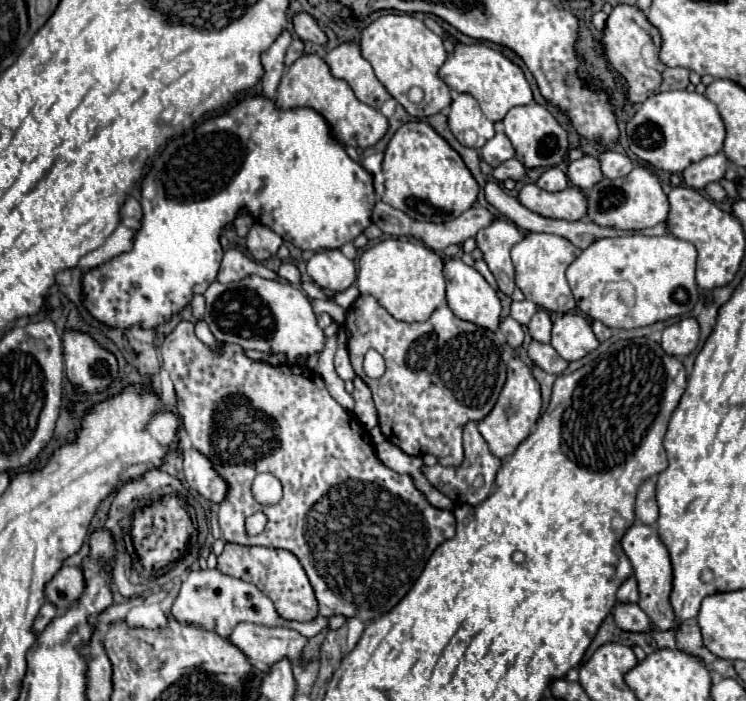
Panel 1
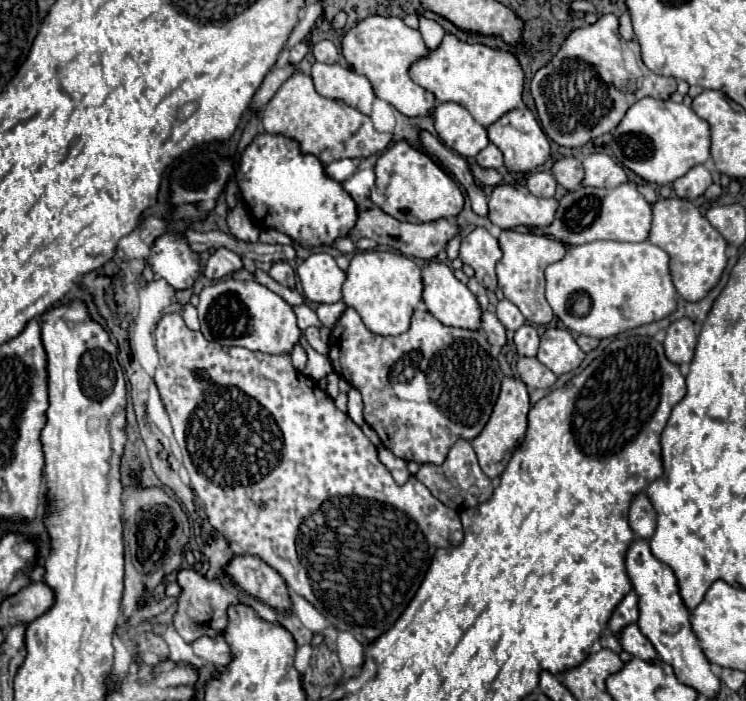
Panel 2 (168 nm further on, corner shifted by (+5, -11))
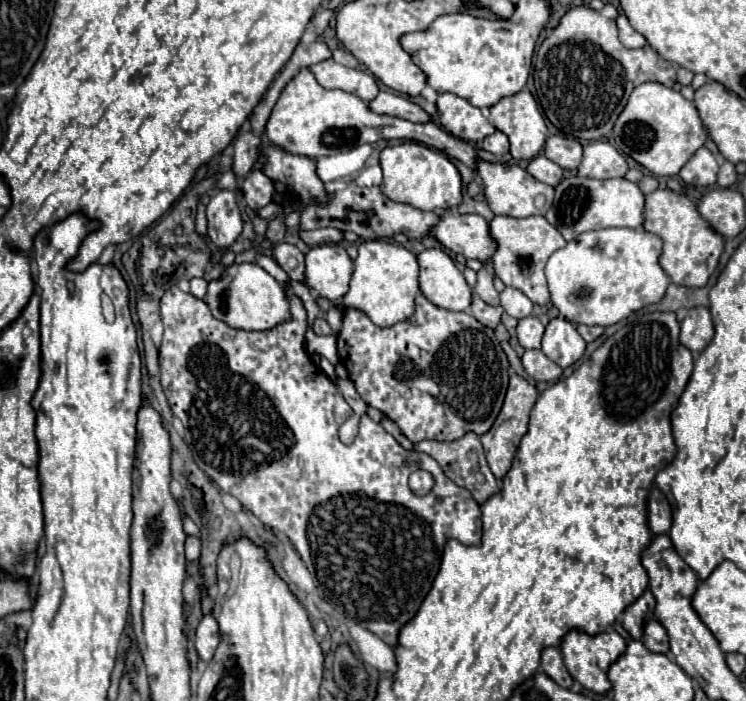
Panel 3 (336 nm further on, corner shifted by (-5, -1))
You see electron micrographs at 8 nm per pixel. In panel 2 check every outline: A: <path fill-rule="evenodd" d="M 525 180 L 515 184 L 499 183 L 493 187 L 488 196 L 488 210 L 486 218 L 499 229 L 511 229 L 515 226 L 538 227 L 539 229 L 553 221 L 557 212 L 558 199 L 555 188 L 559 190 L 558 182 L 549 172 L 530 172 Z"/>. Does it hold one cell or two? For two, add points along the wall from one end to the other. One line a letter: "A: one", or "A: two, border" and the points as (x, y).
A: two, border (524, 181), (524, 185), (534, 195), (543, 197), (556, 196)

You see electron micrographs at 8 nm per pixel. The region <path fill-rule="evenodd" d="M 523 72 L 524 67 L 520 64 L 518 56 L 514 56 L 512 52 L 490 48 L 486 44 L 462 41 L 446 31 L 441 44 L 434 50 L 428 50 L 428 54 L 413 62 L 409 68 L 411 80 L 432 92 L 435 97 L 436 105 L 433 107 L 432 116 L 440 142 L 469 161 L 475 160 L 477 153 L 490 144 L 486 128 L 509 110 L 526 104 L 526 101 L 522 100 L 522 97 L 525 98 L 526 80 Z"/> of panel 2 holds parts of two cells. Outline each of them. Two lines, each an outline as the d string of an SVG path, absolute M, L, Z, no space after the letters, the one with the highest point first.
M446 31L441 44L434 50L428 50L428 54L413 62L409 68L411 80L428 92L432 92L436 103L453 102L463 106L475 121L485 129L509 110L520 108L526 104L526 101L522 100L522 97L525 98L524 85L526 80L523 72L524 67L520 64L518 56L514 56L512 52L490 48L486 44L462 41L453 33Z
M453 102L436 103L432 116L440 142L469 161L475 160L477 153L490 144L487 129L478 124L469 111L459 104Z

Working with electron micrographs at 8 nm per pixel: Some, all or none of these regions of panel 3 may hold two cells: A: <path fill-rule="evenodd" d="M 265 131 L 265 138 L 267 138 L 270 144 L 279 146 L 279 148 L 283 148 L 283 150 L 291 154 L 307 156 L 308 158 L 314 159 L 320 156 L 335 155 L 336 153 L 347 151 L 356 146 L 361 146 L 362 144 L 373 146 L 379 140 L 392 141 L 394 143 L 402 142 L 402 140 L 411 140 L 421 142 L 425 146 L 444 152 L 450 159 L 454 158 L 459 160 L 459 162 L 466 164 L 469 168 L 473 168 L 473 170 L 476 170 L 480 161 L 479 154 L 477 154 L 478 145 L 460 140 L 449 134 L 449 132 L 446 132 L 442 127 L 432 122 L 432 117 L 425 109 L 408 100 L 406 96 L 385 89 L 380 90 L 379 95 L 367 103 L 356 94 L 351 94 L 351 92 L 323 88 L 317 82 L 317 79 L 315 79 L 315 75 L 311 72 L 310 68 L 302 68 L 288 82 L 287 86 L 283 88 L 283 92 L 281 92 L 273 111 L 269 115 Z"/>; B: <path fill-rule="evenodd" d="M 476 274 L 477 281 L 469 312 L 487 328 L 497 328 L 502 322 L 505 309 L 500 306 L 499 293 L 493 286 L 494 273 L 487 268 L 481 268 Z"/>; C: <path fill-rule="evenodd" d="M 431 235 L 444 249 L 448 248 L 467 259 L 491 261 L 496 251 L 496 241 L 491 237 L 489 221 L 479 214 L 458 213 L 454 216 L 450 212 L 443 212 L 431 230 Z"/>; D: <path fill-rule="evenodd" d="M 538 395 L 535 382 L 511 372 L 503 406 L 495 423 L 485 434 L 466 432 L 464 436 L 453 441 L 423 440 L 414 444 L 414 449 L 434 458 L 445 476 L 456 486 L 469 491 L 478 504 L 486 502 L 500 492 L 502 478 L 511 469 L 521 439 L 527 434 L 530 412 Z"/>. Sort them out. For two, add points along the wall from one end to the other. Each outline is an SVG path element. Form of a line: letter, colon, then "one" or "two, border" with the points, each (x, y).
A: two, border (369, 103), (368, 105), (378, 113), (402, 117), (415, 123), (431, 122)
B: two, border (474, 295), (478, 295), (490, 305), (499, 305)
C: one
D: two, border (480, 435), (479, 438), (487, 465), (499, 483)

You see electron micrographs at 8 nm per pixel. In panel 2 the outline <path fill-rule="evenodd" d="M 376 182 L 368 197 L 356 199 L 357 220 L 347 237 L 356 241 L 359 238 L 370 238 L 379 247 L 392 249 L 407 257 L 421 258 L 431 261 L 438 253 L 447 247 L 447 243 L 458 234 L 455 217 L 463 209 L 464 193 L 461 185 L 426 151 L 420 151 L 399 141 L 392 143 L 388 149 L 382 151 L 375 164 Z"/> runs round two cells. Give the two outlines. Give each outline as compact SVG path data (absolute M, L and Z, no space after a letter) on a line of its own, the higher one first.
M399 141L382 151L375 164L376 182L369 193L370 200L396 220L421 224L440 218L455 220L463 209L461 185L426 151L420 151Z
M368 197L356 199L357 220L347 237L356 241L359 238L370 238L378 243L379 247L392 249L400 252L407 257L421 258L421 260L431 261L435 259L438 253L447 247L447 243L458 234L458 228L455 221L440 218L431 222L414 224L396 220L393 216L383 212L379 206L376 206Z

